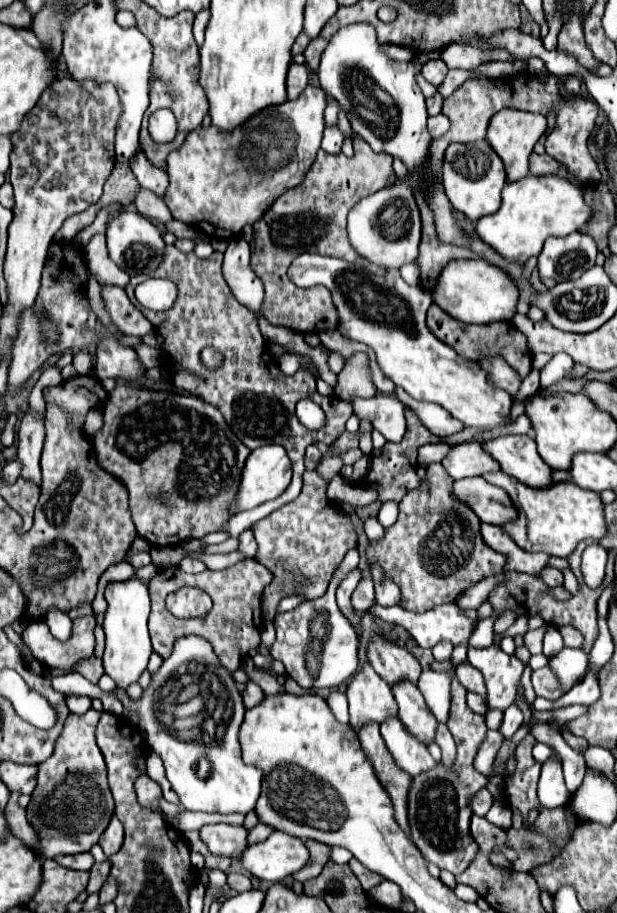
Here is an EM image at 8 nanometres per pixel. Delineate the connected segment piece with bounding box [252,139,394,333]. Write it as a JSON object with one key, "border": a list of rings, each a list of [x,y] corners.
{"border":[[[364,139],[354,141],[354,157],[346,157],[344,153],[328,155],[320,149],[314,165],[306,173],[306,179],[298,187],[280,195],[264,217],[254,223],[252,269],[264,283],[266,295],[262,311],[272,325],[300,333],[318,333],[338,325],[330,291],[320,285],[300,289],[286,277],[286,269],[300,253],[320,253],[356,261],[358,253],[350,245],[346,233],[346,215],[362,197],[390,187],[388,175],[394,175],[392,155],[374,153]]]}

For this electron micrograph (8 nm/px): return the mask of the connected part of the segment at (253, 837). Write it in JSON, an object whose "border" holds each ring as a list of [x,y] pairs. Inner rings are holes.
{"border":[[[258,823],[250,833],[248,833],[248,843],[260,843],[260,841],[266,841],[270,835],[272,835],[274,827],[266,825],[266,823]]]}

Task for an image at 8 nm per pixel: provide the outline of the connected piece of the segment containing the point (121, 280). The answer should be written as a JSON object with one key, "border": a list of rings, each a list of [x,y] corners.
{"border":[[[94,235],[86,245],[84,245],[84,257],[86,257],[86,265],[88,269],[94,273],[94,277],[98,279],[100,285],[108,283],[108,285],[118,285],[118,287],[126,287],[128,283],[128,273],[120,271],[108,257],[106,251],[106,243],[104,243],[104,235]]]}

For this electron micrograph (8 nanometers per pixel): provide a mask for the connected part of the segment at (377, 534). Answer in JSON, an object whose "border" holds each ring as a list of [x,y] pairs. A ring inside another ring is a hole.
{"border":[[[368,519],[368,523],[364,523],[364,529],[366,529],[366,535],[370,541],[380,541],[384,537],[384,527],[378,523],[378,519]]]}

